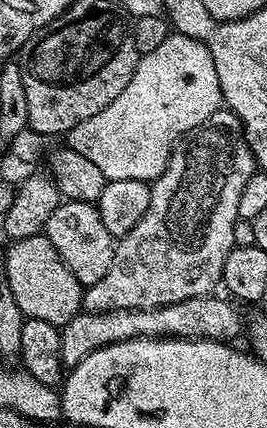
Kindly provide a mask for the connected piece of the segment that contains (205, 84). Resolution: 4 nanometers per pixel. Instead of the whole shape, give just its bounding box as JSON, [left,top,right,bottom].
[66,34,221,182]

